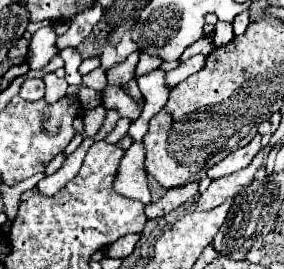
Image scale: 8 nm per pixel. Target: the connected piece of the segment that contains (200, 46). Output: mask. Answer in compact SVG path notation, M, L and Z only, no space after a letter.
M204 35L200 41L196 41L194 45L190 45L190 47L188 47L188 49L182 53L182 57L180 57L180 63L182 63L182 61L186 61L190 55L196 55L196 53L208 55L212 49L214 49L214 43L212 43L212 41L210 41L210 39Z

